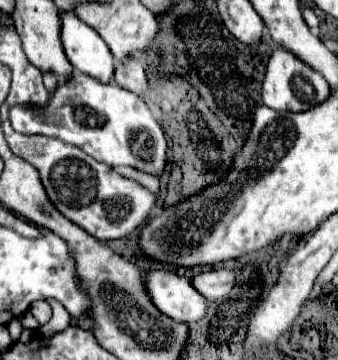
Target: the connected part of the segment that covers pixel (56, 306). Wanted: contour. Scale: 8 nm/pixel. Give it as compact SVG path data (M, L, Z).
M48 299L50 307L52 307L52 317L48 323L39 328L39 334L42 337L52 337L54 333L64 331L66 327L72 325L72 319L68 315L68 311L54 299Z

